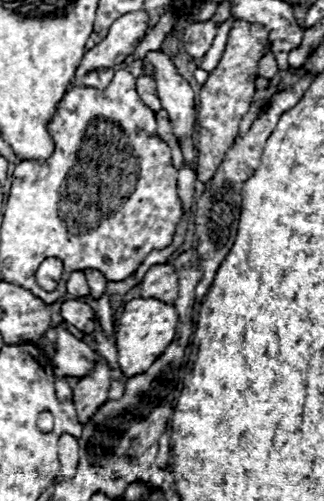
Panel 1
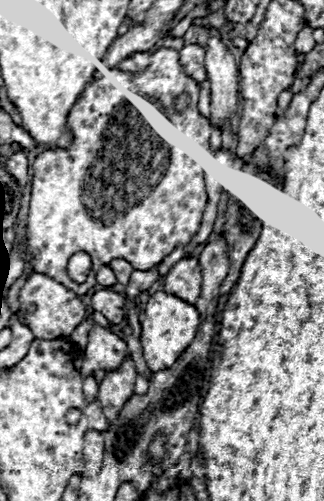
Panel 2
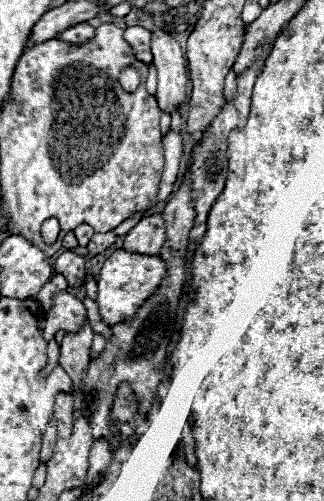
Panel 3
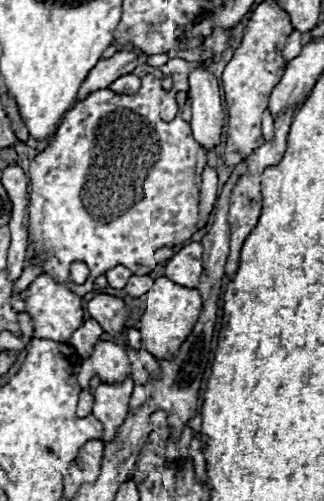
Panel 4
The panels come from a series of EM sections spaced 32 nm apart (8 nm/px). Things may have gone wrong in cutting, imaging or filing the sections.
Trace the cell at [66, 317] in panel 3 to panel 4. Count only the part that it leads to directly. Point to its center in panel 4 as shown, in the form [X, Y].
[109, 361]

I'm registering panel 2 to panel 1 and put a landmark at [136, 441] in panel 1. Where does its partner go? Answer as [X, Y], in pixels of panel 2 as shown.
[163, 435]

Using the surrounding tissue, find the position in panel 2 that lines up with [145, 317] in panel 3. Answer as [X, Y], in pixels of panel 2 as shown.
[183, 368]

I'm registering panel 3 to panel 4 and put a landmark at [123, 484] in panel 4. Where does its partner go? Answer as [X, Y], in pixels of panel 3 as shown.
[96, 439]

